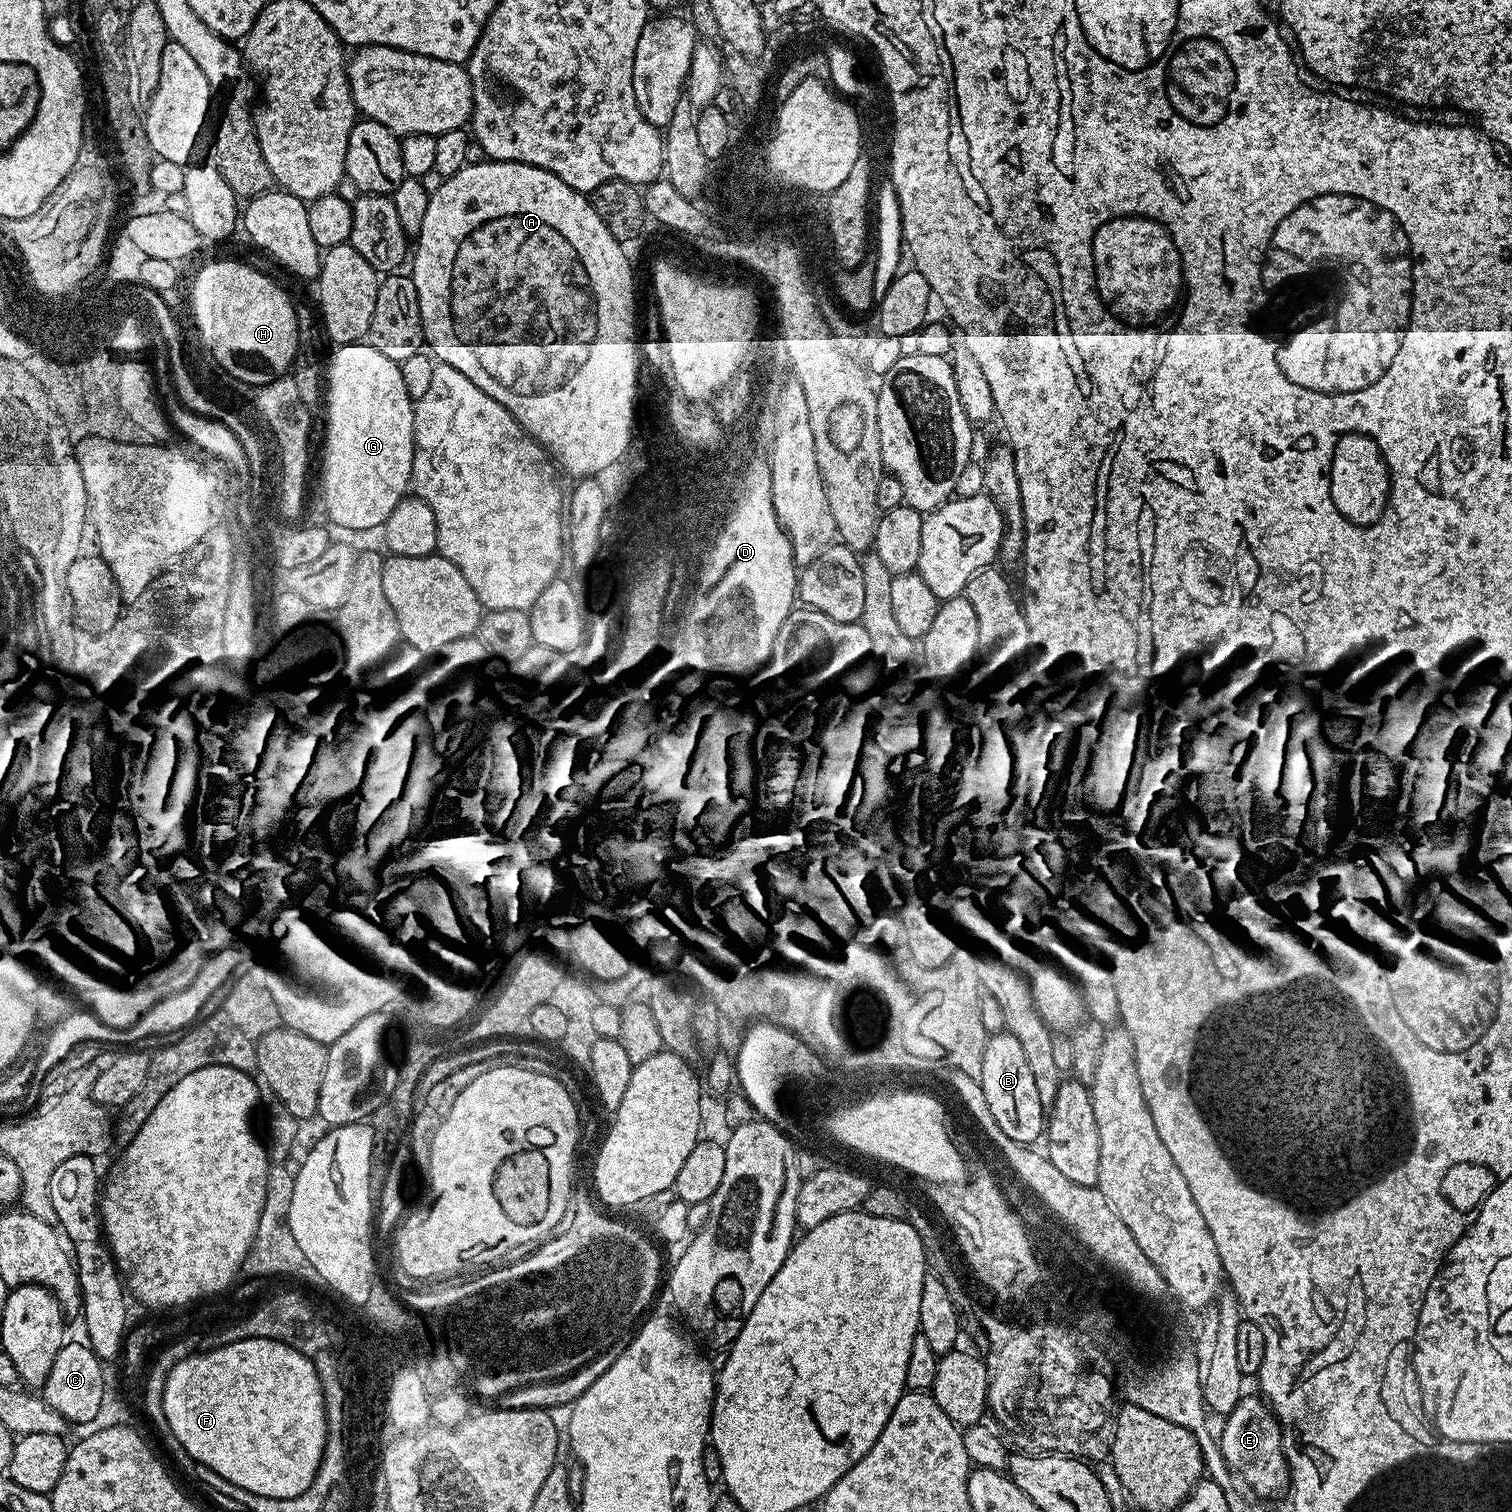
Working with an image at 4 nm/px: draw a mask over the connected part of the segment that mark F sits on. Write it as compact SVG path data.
M249 1335L238 1342L230 1342L220 1348L209 1348L197 1351L185 1360L178 1361L168 1372L163 1382L163 1423L167 1431L178 1438L182 1447L199 1460L201 1464L222 1474L222 1478L228 1479L234 1486L249 1491L250 1494L265 1495L268 1498L288 1499L302 1494L314 1482L316 1472L320 1468L320 1460L323 1458L324 1442L327 1438L327 1420L324 1417L325 1390L321 1384L315 1363L309 1357L303 1356L298 1350L294 1350L285 1344L279 1344L277 1340L267 1340Z

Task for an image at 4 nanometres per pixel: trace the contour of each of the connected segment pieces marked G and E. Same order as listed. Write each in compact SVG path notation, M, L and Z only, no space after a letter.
M367 342L359 344L342 344L335 349L336 353L326 364L326 404L328 400L328 437L324 440L324 508L328 516L340 528L349 528L352 532L368 532L371 528L379 529L394 514L394 506L409 495L412 482L412 463L414 462L414 402L406 394L406 385L402 382L400 365L394 363L386 354L378 354L374 346Z
M1245 1395L1223 1421L1224 1429L1218 1432L1222 1458L1231 1471L1250 1484L1257 1495L1268 1498L1275 1492L1285 1491L1290 1480L1288 1460L1284 1456L1284 1437L1275 1412L1259 1395Z

